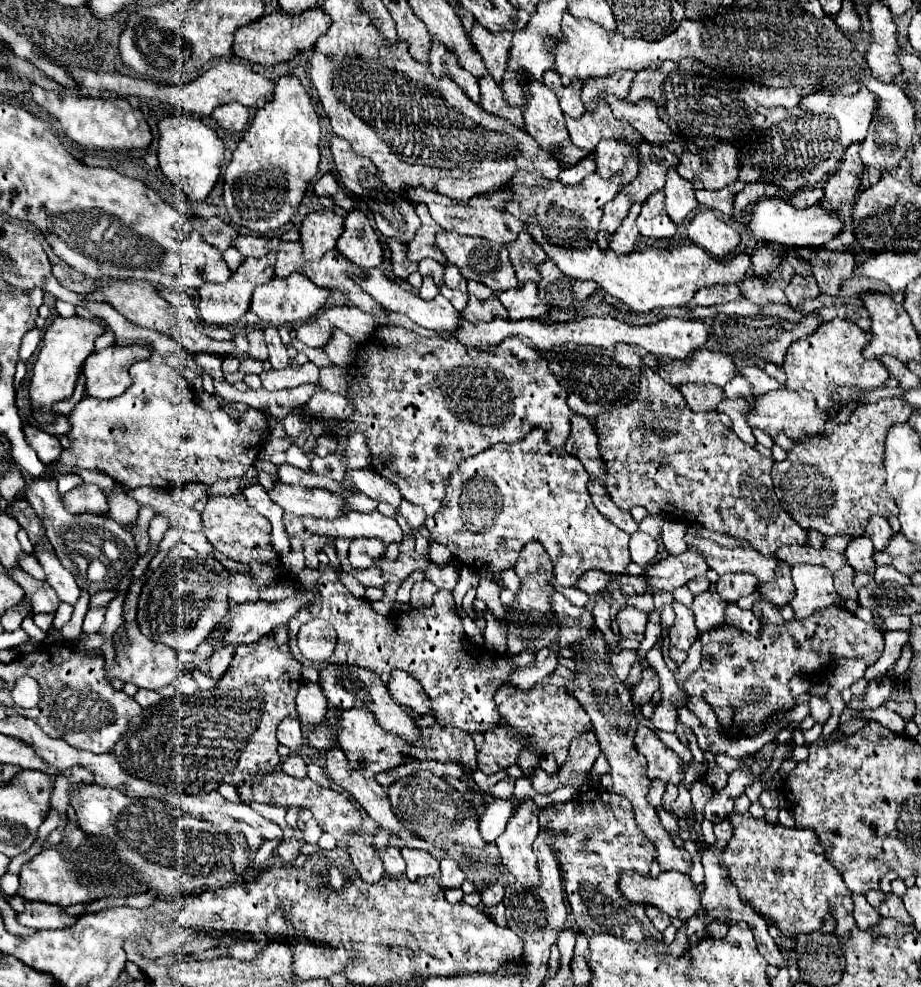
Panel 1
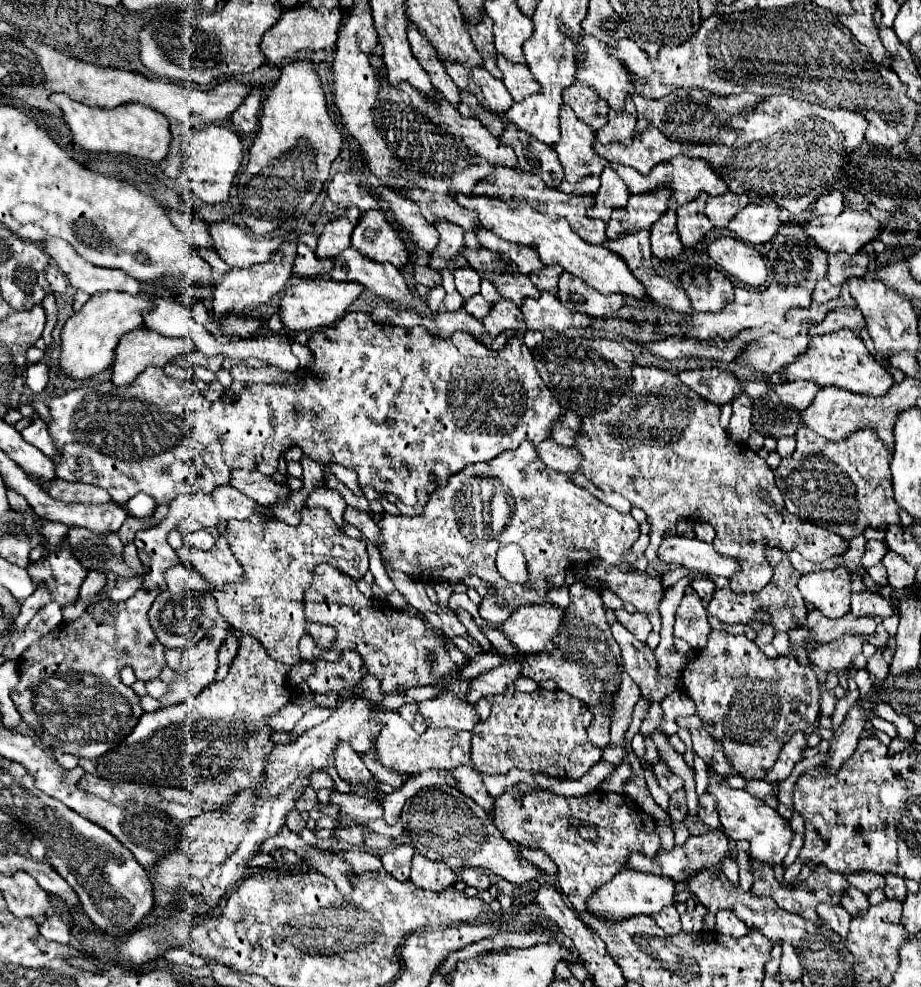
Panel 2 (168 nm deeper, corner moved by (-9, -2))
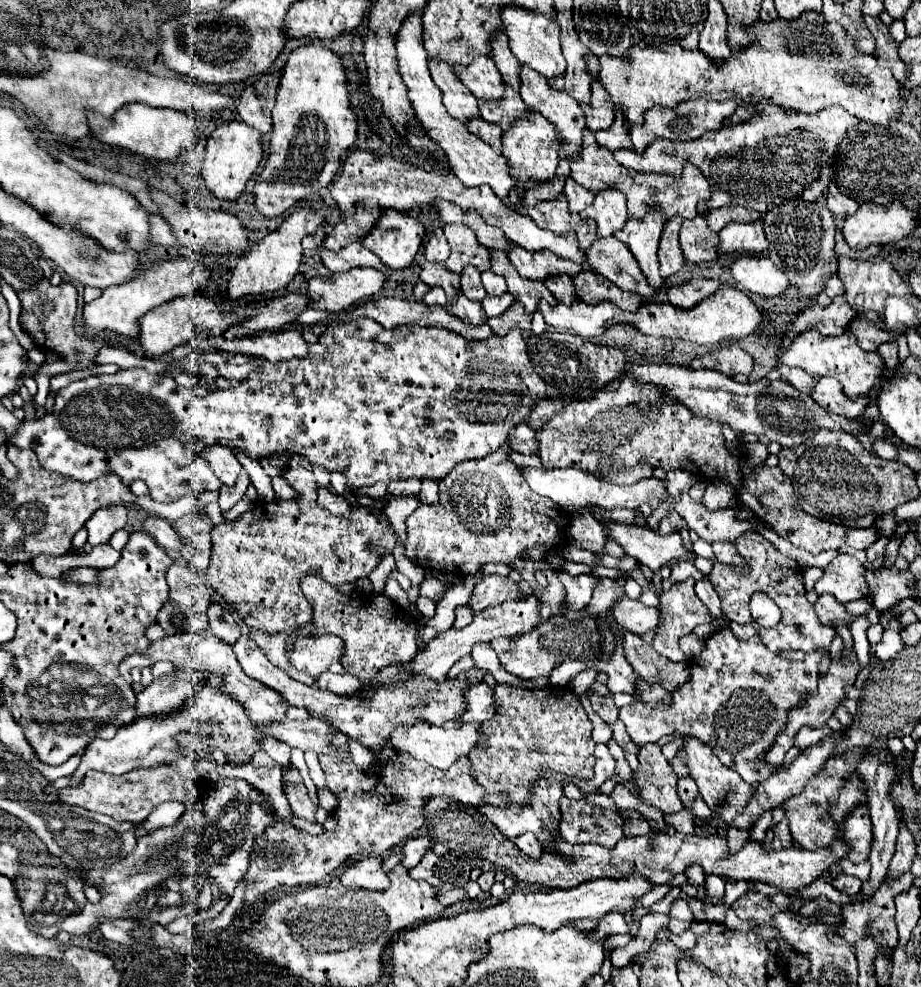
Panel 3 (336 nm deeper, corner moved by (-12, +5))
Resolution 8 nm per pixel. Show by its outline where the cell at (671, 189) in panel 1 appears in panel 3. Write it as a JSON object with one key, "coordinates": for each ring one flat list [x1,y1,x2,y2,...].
{"coordinates":[[697,215,693,221,683,221,679,245,689,263,705,263,717,259,717,233,709,231,705,215]]}

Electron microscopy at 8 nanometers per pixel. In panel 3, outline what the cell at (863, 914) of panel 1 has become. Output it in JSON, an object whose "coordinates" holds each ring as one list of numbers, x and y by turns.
{"coordinates":[[845,873,837,875,837,877,831,881,831,885,833,885,839,893,849,895,849,897,855,897,855,895,859,893,859,889,861,889,861,881,859,881,857,877,851,877,851,875,845,875]]}

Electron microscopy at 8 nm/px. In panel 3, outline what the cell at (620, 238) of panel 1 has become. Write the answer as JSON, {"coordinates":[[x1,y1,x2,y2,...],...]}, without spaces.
{"coordinates":[[615,237,595,239,595,243,587,249,587,261,591,271,607,277,617,287,639,293,641,297,655,295,653,287,649,287,641,269,637,267,635,257]]}

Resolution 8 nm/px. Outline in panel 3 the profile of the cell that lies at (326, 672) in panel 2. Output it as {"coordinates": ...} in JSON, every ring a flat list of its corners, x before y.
{"coordinates":[[335,635,321,637,299,637,293,643,293,649,287,649,285,657,291,665,301,671,307,671,311,677,319,677,331,661,339,661,343,651,343,641]]}

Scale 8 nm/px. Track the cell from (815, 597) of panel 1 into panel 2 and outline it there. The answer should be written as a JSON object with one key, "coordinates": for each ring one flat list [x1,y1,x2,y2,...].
{"coordinates":[[846,568,804,574,797,586,804,600,828,618,840,618,850,610,850,572]]}

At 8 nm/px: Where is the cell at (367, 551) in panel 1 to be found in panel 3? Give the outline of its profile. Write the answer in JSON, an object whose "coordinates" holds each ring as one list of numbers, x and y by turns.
{"coordinates":[[293,453,289,457,287,473,283,473,283,479,295,489,297,499,269,503,255,501,249,507,249,511,243,513,241,519,217,525,211,532,212,555,207,571,209,583,225,597,235,615,249,629,261,629,269,635,291,633,313,617,312,605,305,599,299,587,305,575,315,571,321,579,331,583,355,583,359,577,367,577,377,567,379,559,383,555,389,555,395,547,395,533,391,529,389,519,385,519,383,511,387,497,373,497,371,507,353,509,351,517,338,517,329,511,323,511,317,505,317,483,313,477,313,467,307,457]]}

